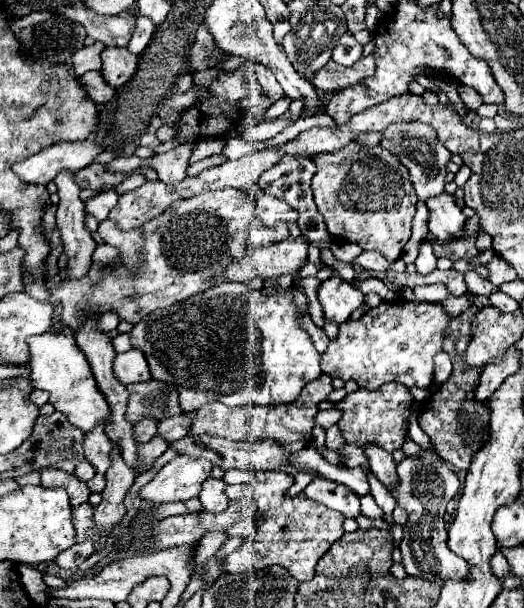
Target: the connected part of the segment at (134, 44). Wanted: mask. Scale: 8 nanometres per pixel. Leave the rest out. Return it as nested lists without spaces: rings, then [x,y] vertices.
[[[136,16],[136,26],[134,26],[132,38],[128,42],[128,50],[132,54],[140,54],[148,46],[148,42],[152,38],[152,32],[154,32],[154,24],[144,16]]]

